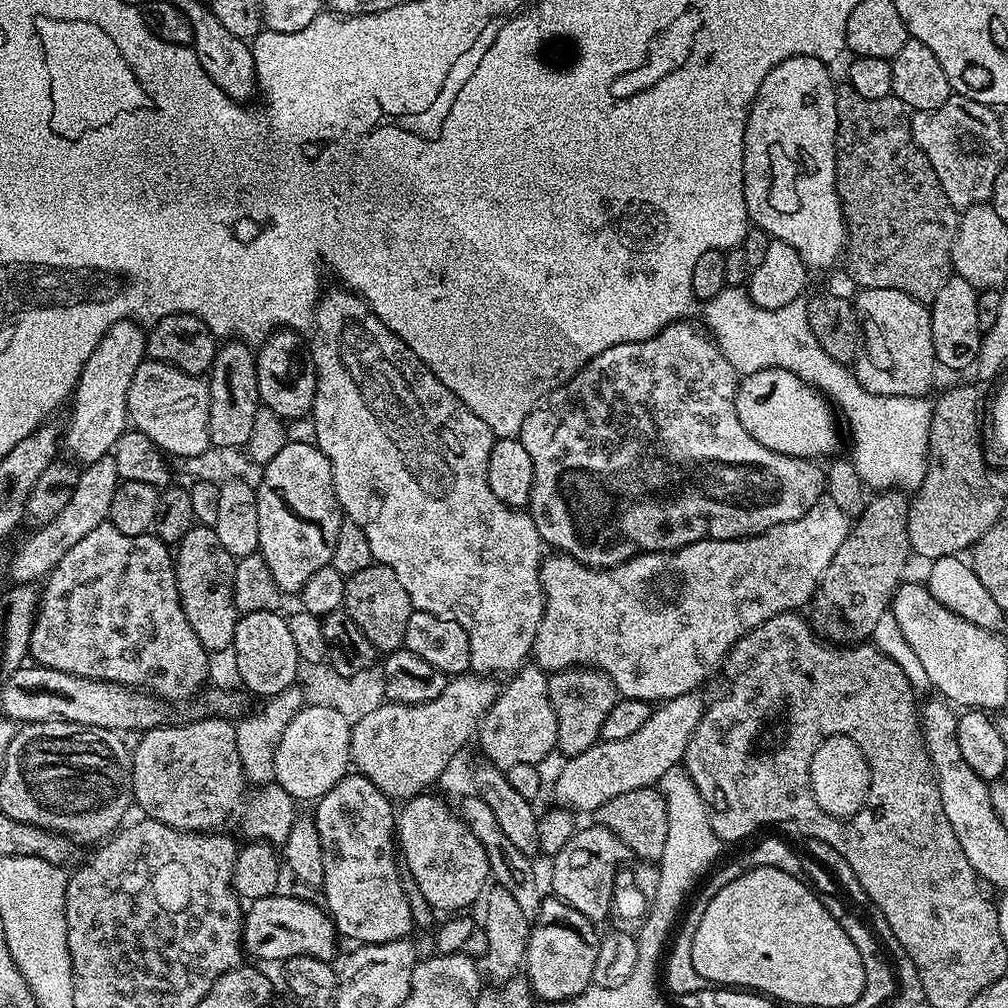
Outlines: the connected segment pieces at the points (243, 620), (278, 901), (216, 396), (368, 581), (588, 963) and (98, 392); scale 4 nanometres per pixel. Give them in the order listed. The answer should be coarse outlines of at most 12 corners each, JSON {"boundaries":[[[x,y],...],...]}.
{"boundaries":[[[280,612],[243,613],[231,651],[253,697],[297,683],[298,646]],[[277,894],[244,914],[256,960],[331,961],[338,933],[319,903]],[[221,343],[206,376],[209,445],[243,449],[261,408],[256,352]],[[373,563],[344,607],[377,653],[404,648],[413,611],[398,574]],[[554,894],[531,921],[523,967],[537,1001],[591,984],[597,925]],[[106,330],[70,396],[62,440],[81,465],[129,427],[128,395],[148,337]]]}

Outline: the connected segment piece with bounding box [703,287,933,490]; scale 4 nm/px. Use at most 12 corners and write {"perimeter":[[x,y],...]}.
{"perimeter":[[803,299],[703,323],[737,374],[791,368],[848,419],[869,489],[915,490],[933,410],[875,396],[818,346]]}

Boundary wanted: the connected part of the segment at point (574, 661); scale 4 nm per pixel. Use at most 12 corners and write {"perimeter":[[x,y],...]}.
{"perimeter":[[850,518],[613,568],[540,562],[531,659],[626,700],[697,691],[811,601]]}

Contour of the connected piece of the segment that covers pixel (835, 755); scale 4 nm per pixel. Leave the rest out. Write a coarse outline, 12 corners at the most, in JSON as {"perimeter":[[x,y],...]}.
{"perimeter":[[828,736],[808,764],[824,813],[849,819],[872,775],[859,746]]}

